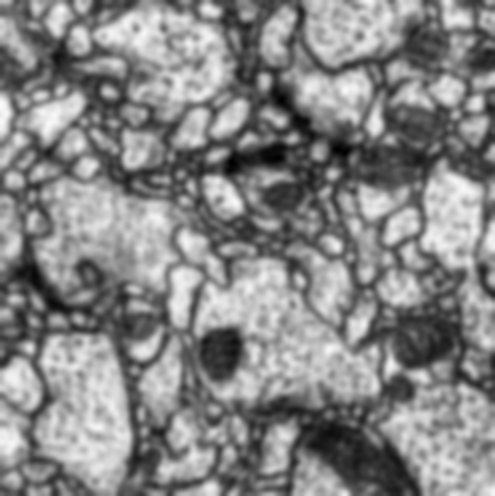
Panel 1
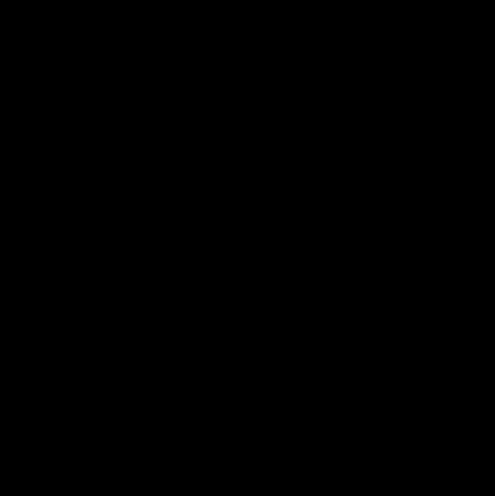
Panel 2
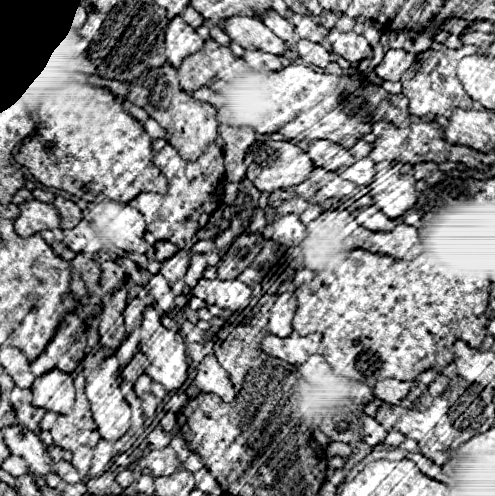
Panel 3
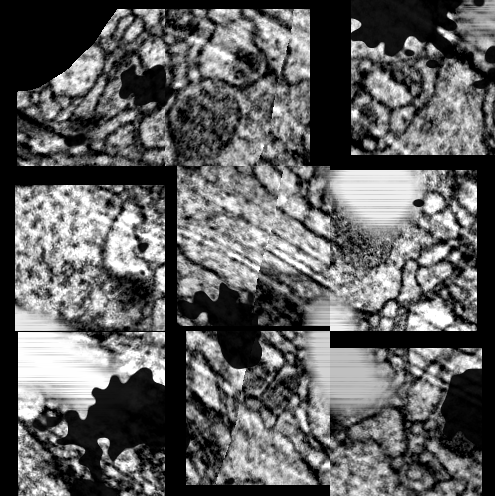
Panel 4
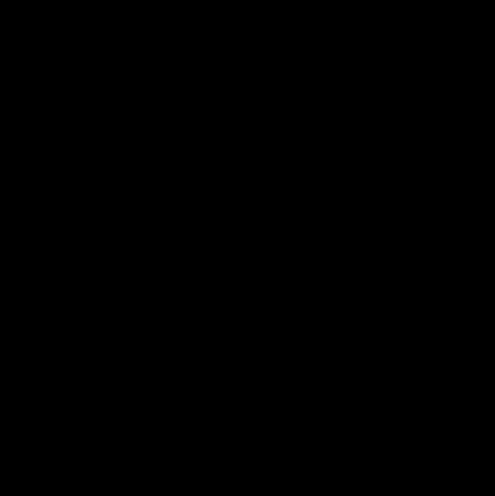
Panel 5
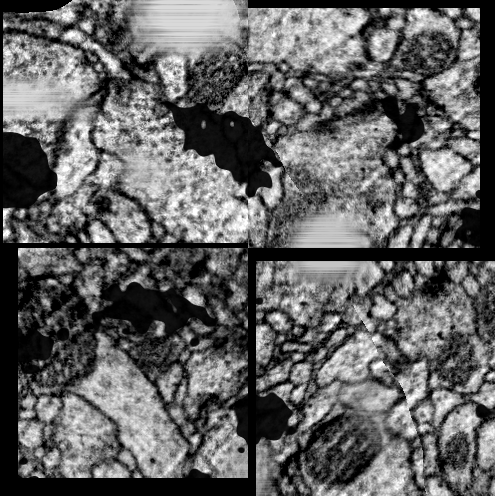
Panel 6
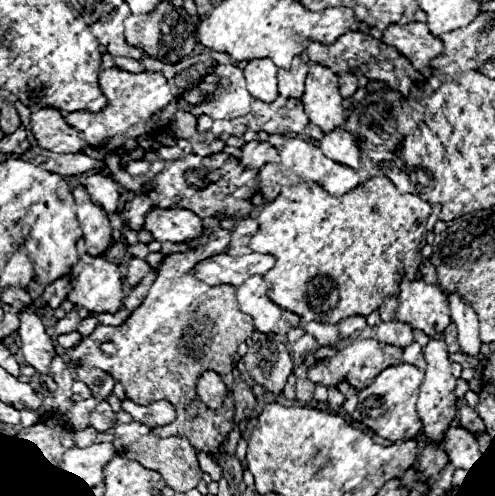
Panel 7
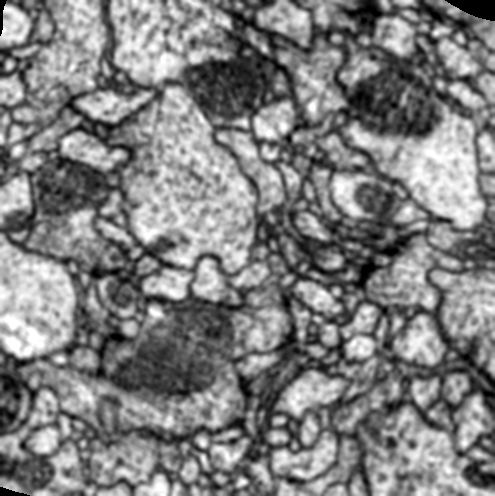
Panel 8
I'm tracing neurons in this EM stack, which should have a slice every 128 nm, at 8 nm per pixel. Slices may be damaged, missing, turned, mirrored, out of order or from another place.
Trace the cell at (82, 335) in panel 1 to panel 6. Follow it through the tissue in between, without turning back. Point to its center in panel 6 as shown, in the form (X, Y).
(294, 14)

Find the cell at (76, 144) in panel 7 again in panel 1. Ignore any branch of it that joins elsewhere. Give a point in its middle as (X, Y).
(276, 30)

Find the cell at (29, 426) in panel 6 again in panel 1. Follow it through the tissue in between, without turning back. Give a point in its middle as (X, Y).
(473, 126)

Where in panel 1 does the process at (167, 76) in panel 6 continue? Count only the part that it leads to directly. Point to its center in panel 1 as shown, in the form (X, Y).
(279, 437)

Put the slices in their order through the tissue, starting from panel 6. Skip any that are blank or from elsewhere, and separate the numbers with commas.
6, 4, 8, 3, 7, 1

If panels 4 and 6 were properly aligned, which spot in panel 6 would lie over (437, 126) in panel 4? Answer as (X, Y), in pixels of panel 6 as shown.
(345, 137)

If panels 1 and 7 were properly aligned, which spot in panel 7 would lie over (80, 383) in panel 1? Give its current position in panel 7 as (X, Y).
(283, 463)

